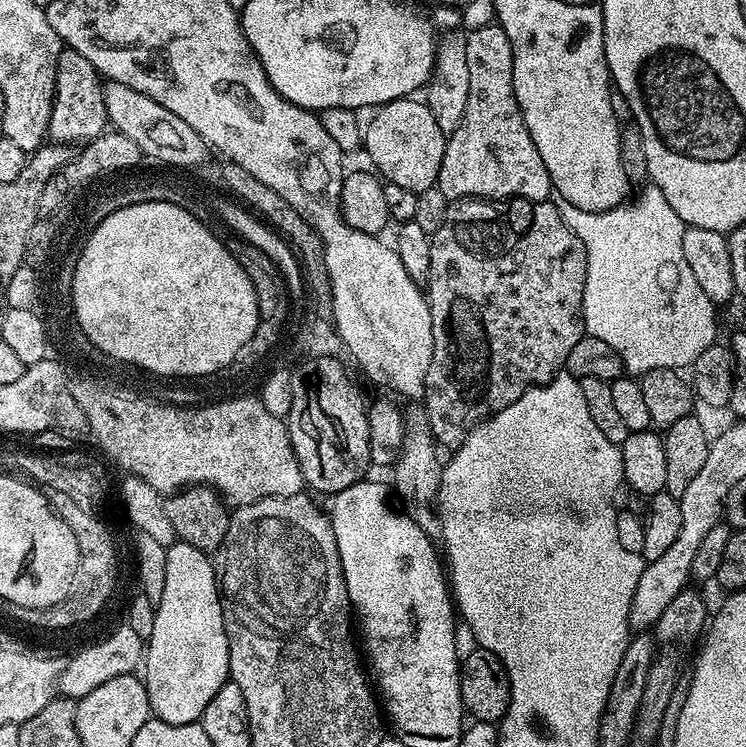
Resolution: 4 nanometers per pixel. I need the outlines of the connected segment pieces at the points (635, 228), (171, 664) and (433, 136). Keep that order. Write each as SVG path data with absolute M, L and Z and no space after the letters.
M655 186L645 187L644 190L645 192L636 201L633 199L631 202L625 202L620 207L611 208L605 212L578 210L578 206L566 202L566 198L561 196L556 196L554 200L558 206L558 214L562 214L566 226L570 226L570 230L574 230L574 234L578 234L578 238L584 243L586 250L588 265L586 266L586 286L584 287L584 327L587 335L610 342L610 346L614 346L614 350L618 350L618 354L624 359L625 369L632 374L643 374L659 368L687 369L698 358L698 354L702 354L702 350L706 350L718 340L718 336L716 336L717 305L713 304L705 291L698 286L698 281L694 278L694 271L686 260L686 254L683 253L682 238L686 226L682 222L682 218L678 218L674 206L670 206L670 202L666 202L666 194L662 194L662 190L658 190Z
M177 542L168 548L166 586L155 609L154 630L146 638L146 655L142 660L142 679L144 689L148 692L148 707L151 715L162 722L195 724L206 706L210 706L210 698L214 698L214 694L218 694L222 685L230 680L224 601L220 598L220 585L209 553L183 542Z
M405 98L403 100L392 100L389 104L379 105L375 109L371 120L367 121L362 132L362 148L368 151L372 159L371 167L387 183L394 186L403 186L411 192L421 192L436 187L436 179L442 170L442 154L446 150L448 141L446 134L438 130L438 122L434 122L434 114L430 114L427 103L420 98Z

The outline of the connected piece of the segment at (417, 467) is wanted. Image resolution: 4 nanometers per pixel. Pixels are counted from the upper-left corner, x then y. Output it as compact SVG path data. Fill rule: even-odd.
M412 402L409 408L403 409L404 441L400 454L396 457L396 492L404 499L403 511L427 534L429 540L436 542L441 539L440 517L438 515L438 497L440 495L440 479L444 473L441 449L432 436L430 422L426 410L419 403Z

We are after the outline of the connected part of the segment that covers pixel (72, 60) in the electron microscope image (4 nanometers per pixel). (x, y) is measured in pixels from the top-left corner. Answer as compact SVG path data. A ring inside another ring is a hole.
M67 46L61 47L56 67L56 93L48 123L47 139L57 144L77 142L76 140L87 142L105 131L107 124L104 84L100 73L89 60L78 54L78 50Z

